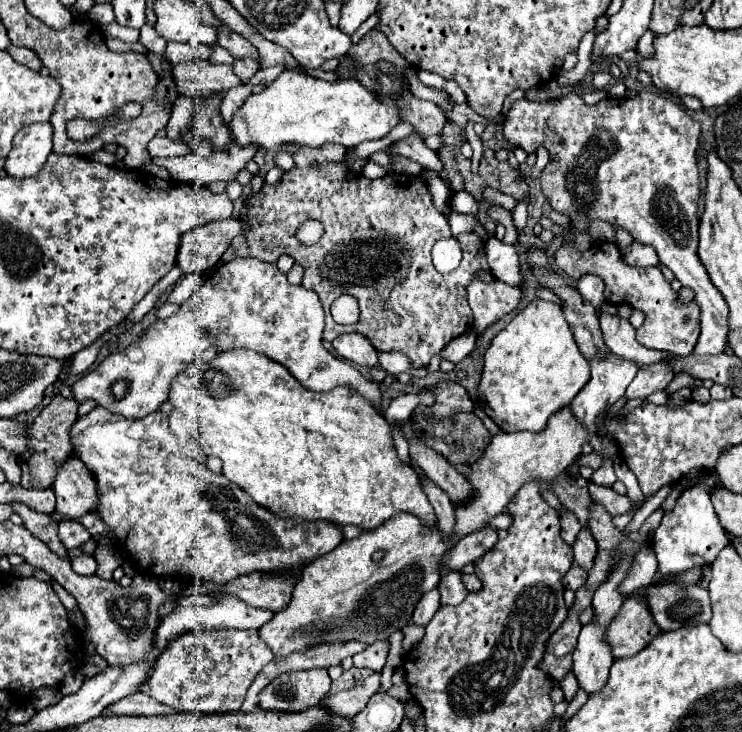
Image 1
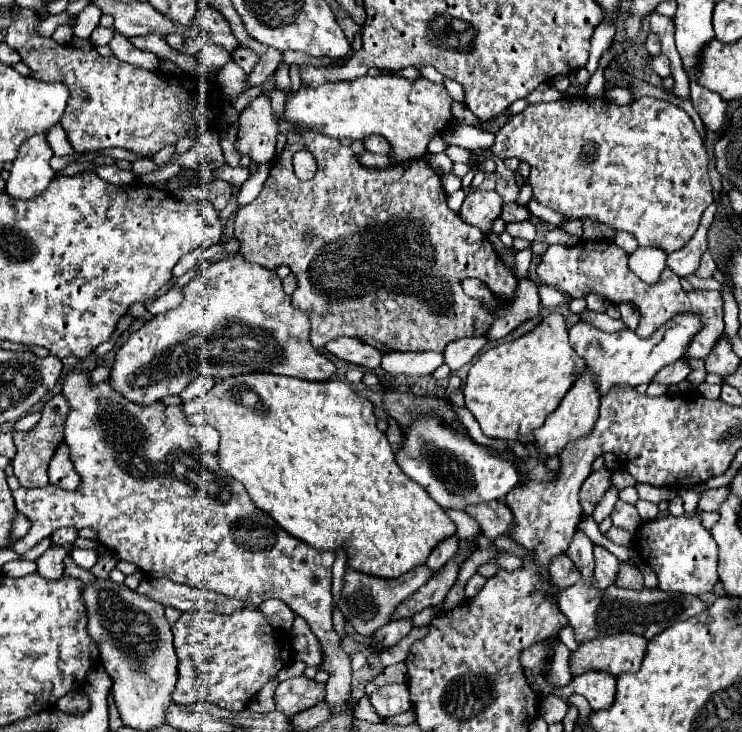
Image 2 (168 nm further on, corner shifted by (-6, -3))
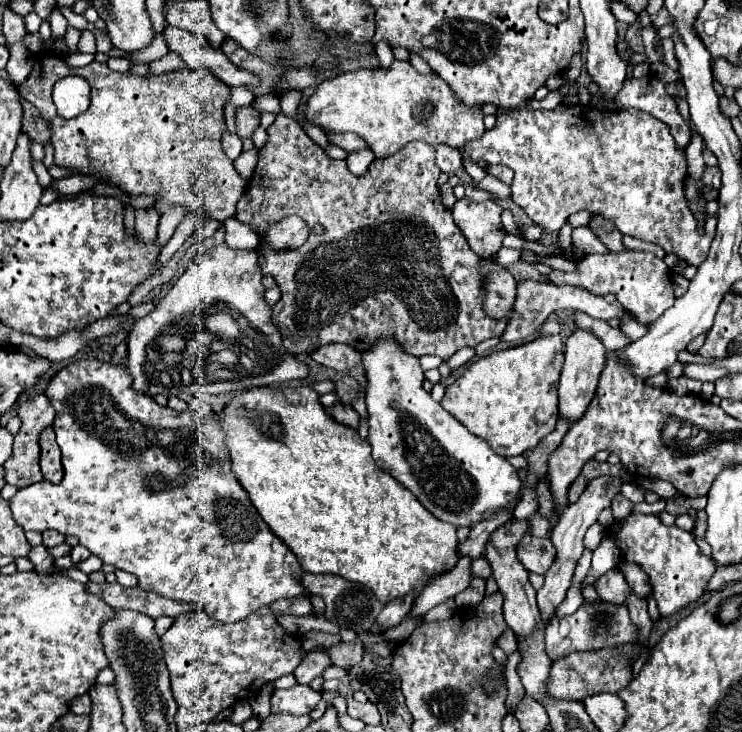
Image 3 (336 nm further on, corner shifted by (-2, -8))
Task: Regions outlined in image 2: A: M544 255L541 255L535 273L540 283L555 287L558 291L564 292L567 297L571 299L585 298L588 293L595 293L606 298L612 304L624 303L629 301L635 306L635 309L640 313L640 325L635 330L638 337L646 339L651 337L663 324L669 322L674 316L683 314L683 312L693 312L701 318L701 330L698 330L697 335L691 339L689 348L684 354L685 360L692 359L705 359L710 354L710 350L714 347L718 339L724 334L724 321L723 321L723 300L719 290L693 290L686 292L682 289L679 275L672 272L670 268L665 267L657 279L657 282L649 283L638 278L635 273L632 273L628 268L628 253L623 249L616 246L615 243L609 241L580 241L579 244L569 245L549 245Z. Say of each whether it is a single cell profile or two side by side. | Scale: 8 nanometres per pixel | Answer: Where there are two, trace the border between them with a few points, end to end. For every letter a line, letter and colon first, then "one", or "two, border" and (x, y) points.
A: one

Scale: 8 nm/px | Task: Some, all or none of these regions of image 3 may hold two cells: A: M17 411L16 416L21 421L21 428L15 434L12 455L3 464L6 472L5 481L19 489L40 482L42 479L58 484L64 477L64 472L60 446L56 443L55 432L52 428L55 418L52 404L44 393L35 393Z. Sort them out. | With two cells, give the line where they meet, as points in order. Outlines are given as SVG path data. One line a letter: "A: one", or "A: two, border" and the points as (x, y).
A: two, border (51, 425), (48, 425), (39, 434), (37, 441), (40, 453), (38, 465), (43, 478)

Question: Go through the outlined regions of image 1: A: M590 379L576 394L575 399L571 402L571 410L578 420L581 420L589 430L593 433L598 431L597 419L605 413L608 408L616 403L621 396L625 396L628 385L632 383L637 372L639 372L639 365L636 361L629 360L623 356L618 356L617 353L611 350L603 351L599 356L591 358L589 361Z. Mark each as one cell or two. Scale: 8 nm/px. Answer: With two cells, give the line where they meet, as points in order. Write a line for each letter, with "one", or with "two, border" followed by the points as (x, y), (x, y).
A: one

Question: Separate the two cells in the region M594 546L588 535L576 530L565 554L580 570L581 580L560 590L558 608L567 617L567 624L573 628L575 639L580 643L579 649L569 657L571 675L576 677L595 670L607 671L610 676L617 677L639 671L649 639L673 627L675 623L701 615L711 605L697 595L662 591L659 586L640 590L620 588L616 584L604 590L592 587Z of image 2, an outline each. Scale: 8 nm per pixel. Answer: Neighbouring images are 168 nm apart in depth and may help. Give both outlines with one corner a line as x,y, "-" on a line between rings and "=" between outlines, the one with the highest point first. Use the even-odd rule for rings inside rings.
576,530
565,554
580,570
581,580
573,586
560,590
558,595
558,608
567,617
567,624
573,628
575,639
579,643
622,631
631,631
649,640
673,627
675,623
686,622
687,619
701,615
711,607
710,603
702,601
697,595
662,591
659,586
640,590
620,588
616,584
604,590
592,587
594,546
588,535
=
622,631
580,643
579,649
569,657
569,667
573,677
586,671
607,671
610,676
639,671
646,656
645,637

